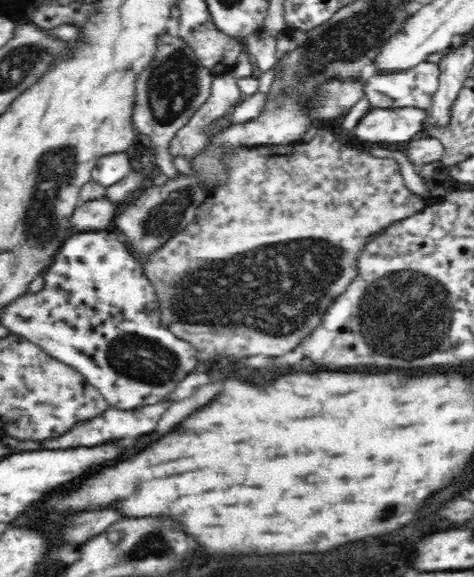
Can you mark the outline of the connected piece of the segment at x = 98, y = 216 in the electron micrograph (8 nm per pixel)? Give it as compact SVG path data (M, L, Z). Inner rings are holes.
M104 198L79 203L69 215L69 227L76 231L106 231L119 211L120 205Z

